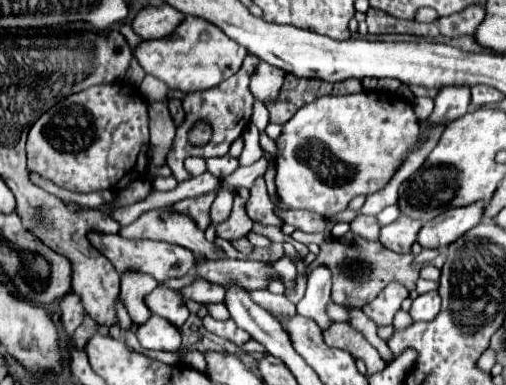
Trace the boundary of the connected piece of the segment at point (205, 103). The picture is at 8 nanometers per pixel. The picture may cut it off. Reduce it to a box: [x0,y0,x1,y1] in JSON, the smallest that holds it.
[168,55,258,181]

